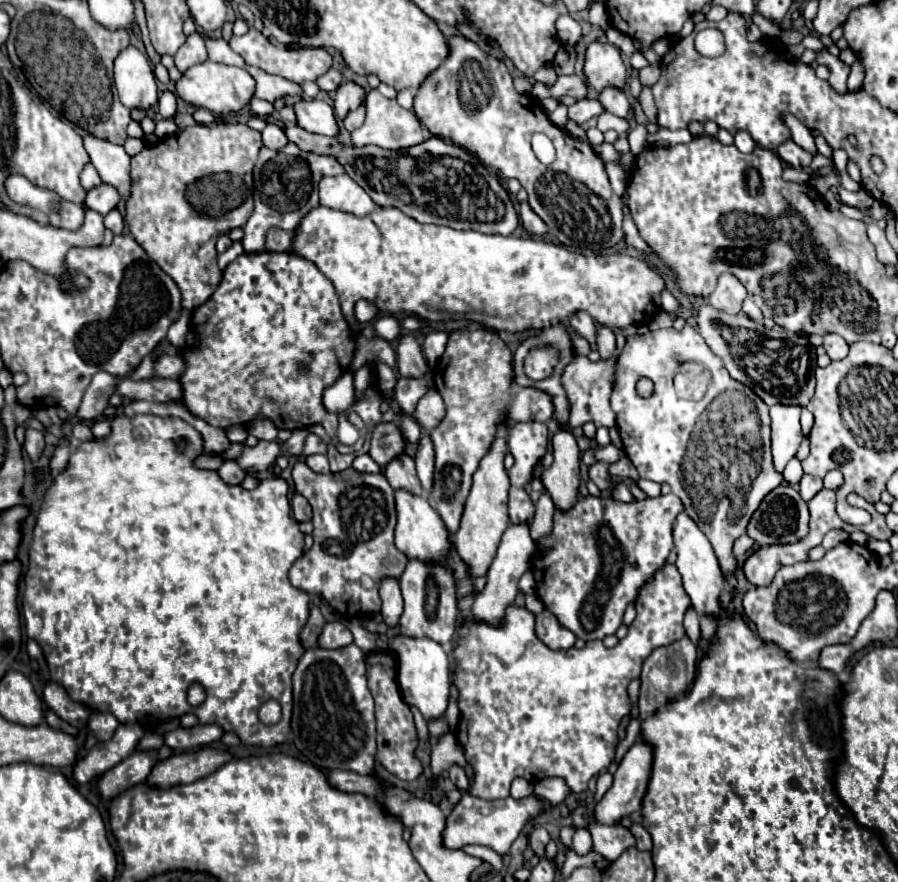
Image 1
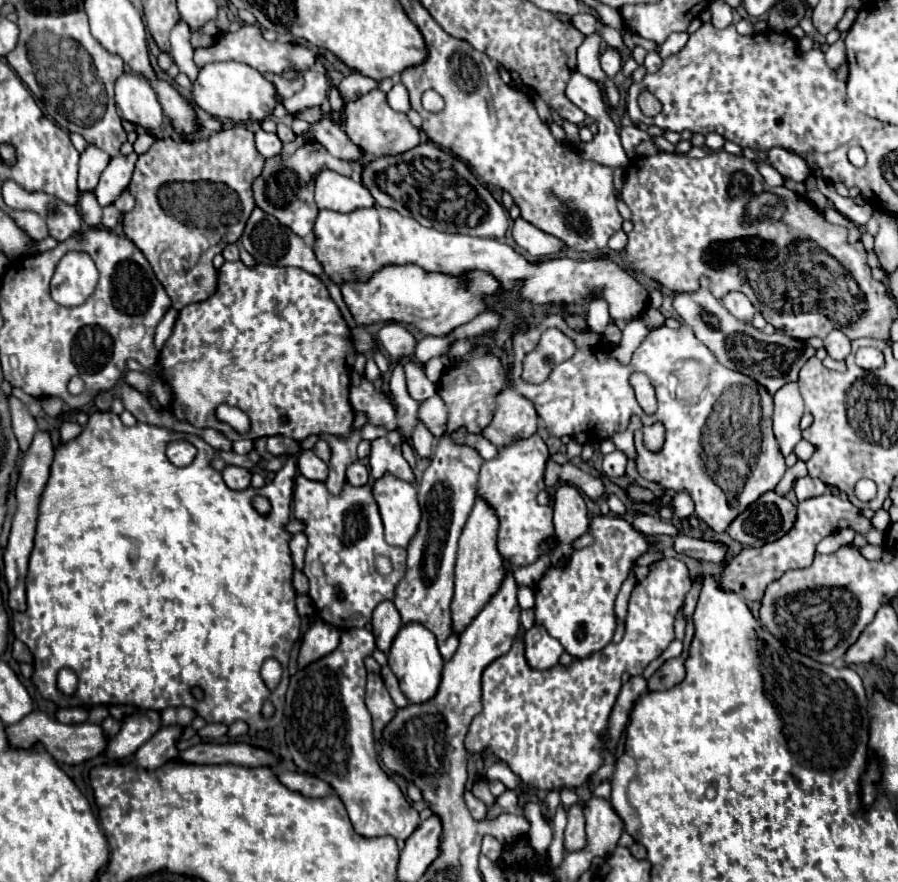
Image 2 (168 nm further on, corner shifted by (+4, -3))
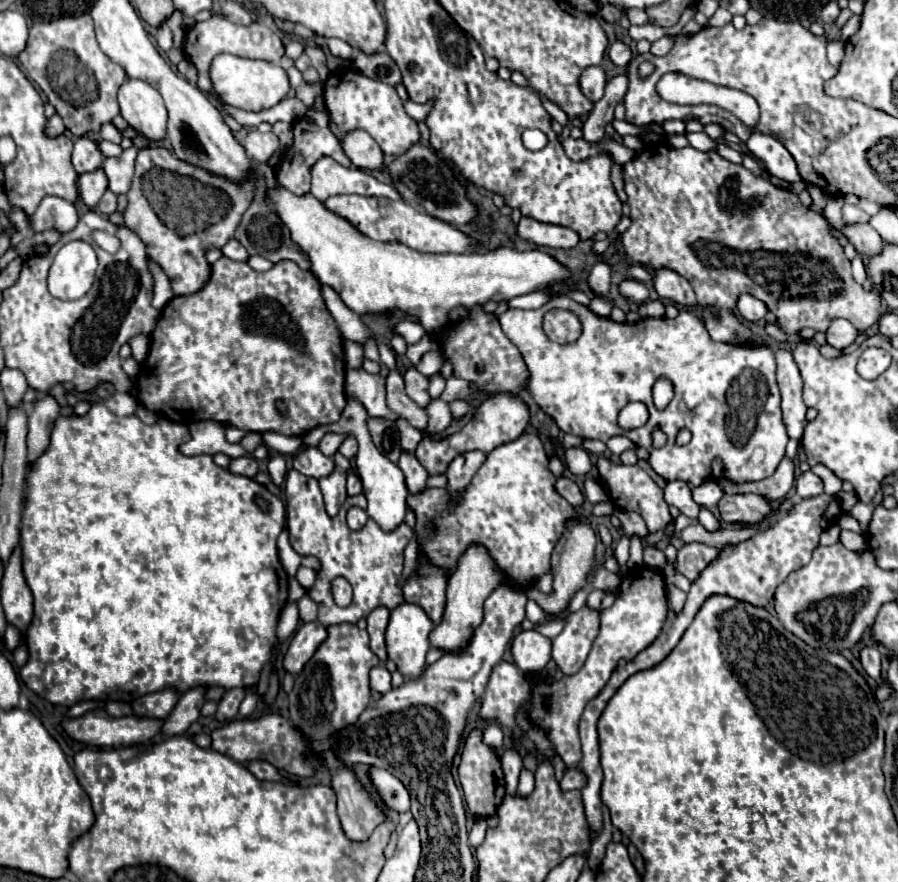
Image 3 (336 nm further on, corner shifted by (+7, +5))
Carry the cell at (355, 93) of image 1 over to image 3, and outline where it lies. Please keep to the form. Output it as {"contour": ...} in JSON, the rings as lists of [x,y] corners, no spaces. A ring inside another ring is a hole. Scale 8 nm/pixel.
{"contour":[[[358,51],[356,59],[354,59],[354,67],[360,69],[360,73],[364,73],[366,77],[372,77],[386,85],[394,87],[394,85],[402,83],[400,69],[386,51],[378,51],[378,53],[370,53],[370,55],[364,51]]]}

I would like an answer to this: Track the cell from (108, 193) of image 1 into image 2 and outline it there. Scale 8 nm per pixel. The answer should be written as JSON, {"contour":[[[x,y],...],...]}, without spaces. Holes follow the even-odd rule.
{"contour":[[[137,153],[117,155],[117,157],[111,159],[107,169],[101,173],[99,185],[93,191],[95,197],[97,197],[97,203],[101,207],[111,205],[121,195],[121,191],[127,189],[133,167],[135,167],[135,161],[137,161]]]}

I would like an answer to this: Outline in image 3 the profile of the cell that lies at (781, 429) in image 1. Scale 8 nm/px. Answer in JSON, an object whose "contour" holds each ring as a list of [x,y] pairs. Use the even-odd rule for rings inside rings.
{"contour":[[[788,349],[776,351],[776,363],[778,363],[778,371],[776,371],[778,385],[782,391],[784,423],[786,423],[788,435],[800,441],[804,425],[806,425],[806,405],[802,401],[802,377]]]}

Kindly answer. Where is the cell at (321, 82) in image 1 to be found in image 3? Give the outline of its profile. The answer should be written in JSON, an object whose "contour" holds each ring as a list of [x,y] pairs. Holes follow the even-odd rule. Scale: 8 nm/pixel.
{"contour":[[[302,85],[300,89],[296,89],[296,97],[300,97],[308,107],[312,107],[318,93],[322,93],[322,85]]]}

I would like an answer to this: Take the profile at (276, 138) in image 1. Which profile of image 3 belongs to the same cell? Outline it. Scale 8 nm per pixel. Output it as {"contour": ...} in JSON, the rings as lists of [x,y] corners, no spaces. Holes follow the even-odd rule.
{"contour":[[[252,129],[244,141],[244,147],[256,161],[268,161],[270,155],[278,149],[278,137],[274,133],[260,133],[258,129]]]}

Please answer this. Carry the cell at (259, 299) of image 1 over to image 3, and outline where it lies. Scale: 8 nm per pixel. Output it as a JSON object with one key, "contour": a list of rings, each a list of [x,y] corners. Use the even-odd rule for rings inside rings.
{"contour":[[[220,257],[212,265],[212,275],[210,275],[208,283],[200,291],[196,291],[192,295],[174,297],[160,311],[160,319],[152,331],[150,351],[148,351],[146,359],[142,361],[140,373],[136,377],[136,385],[138,385],[136,395],[138,395],[138,401],[142,403],[142,407],[146,407],[152,413],[158,413],[164,419],[174,421],[174,423],[188,425],[194,421],[218,421],[218,423],[226,423],[230,427],[238,427],[238,429],[254,431],[254,433],[276,431],[282,435],[304,437],[304,433],[308,433],[310,429],[314,429],[318,425],[336,423],[340,419],[340,413],[346,405],[344,373],[346,373],[346,367],[344,367],[344,355],[342,355],[342,337],[340,337],[340,331],[336,329],[336,321],[332,321],[332,315],[328,313],[328,309],[324,305],[324,299],[320,295],[320,283],[312,275],[312,271],[302,271],[294,261],[280,261],[270,271],[258,273],[248,263],[238,263],[228,257]],[[278,401],[282,401],[286,405],[286,413],[278,411],[278,407],[276,407]]]}

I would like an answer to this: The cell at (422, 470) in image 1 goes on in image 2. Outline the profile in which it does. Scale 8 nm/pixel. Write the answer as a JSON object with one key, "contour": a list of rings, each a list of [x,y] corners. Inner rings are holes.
{"contour":[[[417,423],[413,435],[411,435],[411,445],[421,459],[429,459],[433,453],[433,441],[435,437],[429,433],[429,429],[423,423]]]}

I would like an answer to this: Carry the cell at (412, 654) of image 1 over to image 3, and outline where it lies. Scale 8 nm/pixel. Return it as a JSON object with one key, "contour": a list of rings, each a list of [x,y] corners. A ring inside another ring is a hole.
{"contour":[[[400,603],[390,611],[386,629],[388,659],[398,665],[402,675],[418,677],[424,671],[426,653],[430,649],[428,635],[432,629],[430,617],[414,603]]]}

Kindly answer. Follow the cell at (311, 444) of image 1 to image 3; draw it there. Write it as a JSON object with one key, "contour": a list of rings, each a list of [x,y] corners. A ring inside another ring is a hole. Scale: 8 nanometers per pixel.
{"contour":[[[328,433],[328,435],[324,435],[322,437],[322,441],[320,441],[320,445],[318,445],[318,449],[324,453],[324,455],[328,455],[328,457],[332,457],[336,451],[338,451],[338,447],[340,447],[340,443],[346,439],[346,435],[336,435],[336,433]]]}

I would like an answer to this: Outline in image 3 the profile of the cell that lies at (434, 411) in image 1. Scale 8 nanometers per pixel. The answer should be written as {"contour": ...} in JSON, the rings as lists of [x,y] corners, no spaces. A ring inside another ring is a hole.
{"contour":[[[434,399],[426,407],[426,413],[428,413],[428,427],[426,427],[426,431],[432,433],[432,435],[442,435],[450,427],[450,423],[452,423],[450,407],[442,399]]]}

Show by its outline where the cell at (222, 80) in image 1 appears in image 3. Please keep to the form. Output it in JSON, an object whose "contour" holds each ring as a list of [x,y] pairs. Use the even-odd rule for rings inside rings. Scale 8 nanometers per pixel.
{"contour":[[[228,53],[216,57],[210,65],[210,79],[216,89],[216,95],[238,109],[244,111],[262,111],[278,105],[290,93],[290,81],[286,71],[270,61],[252,61],[244,57],[232,57]]]}

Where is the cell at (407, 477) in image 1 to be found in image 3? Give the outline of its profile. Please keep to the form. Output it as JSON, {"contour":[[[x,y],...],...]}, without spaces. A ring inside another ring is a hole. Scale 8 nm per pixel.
{"contour":[[[374,417],[368,421],[368,429],[370,429],[374,445],[380,449],[380,453],[384,453],[392,463],[398,463],[402,449],[400,449],[400,435],[398,435],[396,423]]]}

